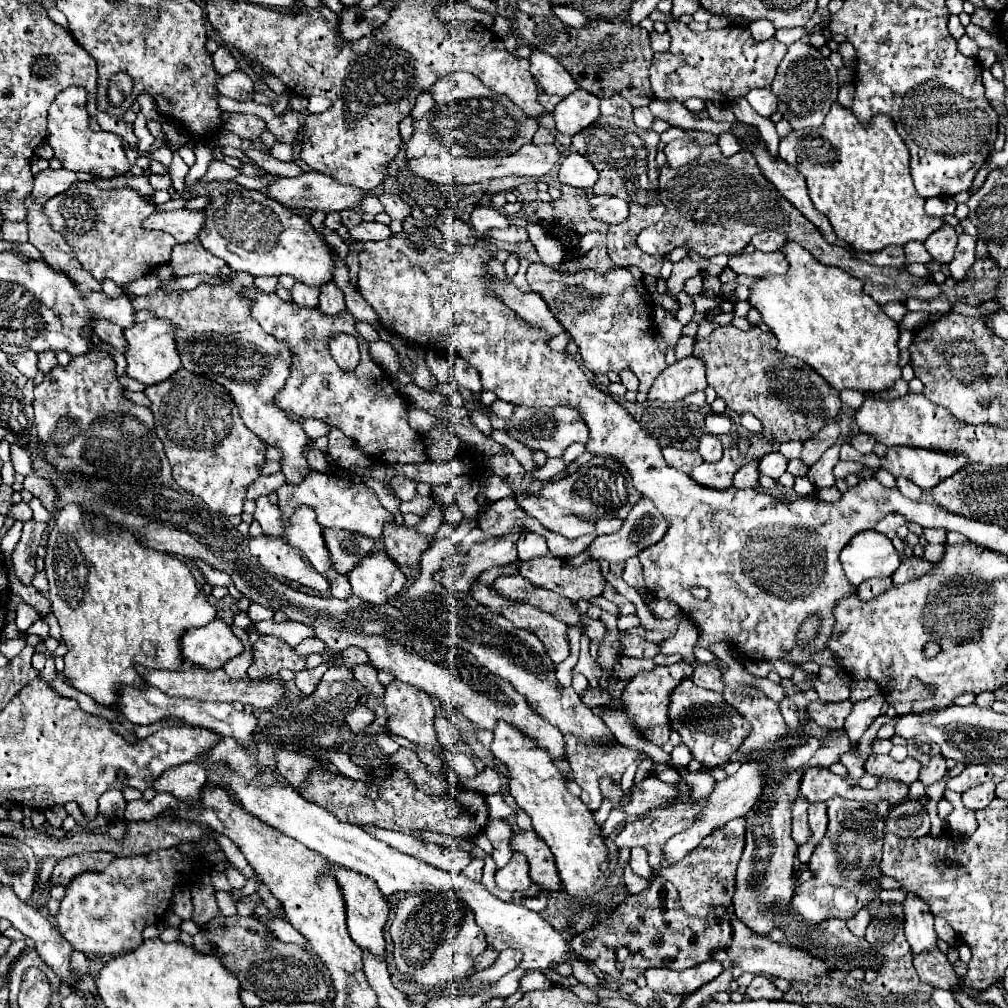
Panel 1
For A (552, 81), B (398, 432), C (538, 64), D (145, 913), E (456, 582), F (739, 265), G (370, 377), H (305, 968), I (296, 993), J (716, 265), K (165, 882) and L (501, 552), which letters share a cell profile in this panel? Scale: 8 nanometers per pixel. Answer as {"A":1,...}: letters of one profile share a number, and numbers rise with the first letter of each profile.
{"A":1,"B":2,"C":1,"D":3,"E":4,"F":5,"G":2,"H":6,"I":6,"J":7,"K":3,"L":4}

